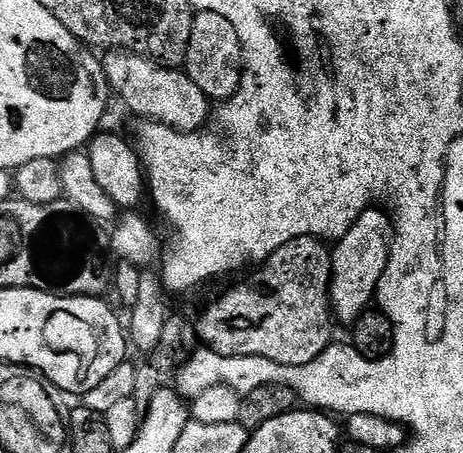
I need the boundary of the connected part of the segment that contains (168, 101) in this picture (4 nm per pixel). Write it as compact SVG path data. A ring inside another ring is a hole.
M126 52L104 53L101 61L107 84L114 97L119 97L136 114L136 119L159 122L163 126L181 131L182 134L193 134L202 131L206 127L203 125L206 124L207 117L210 114L212 117L212 103L182 69L161 66L139 54Z

